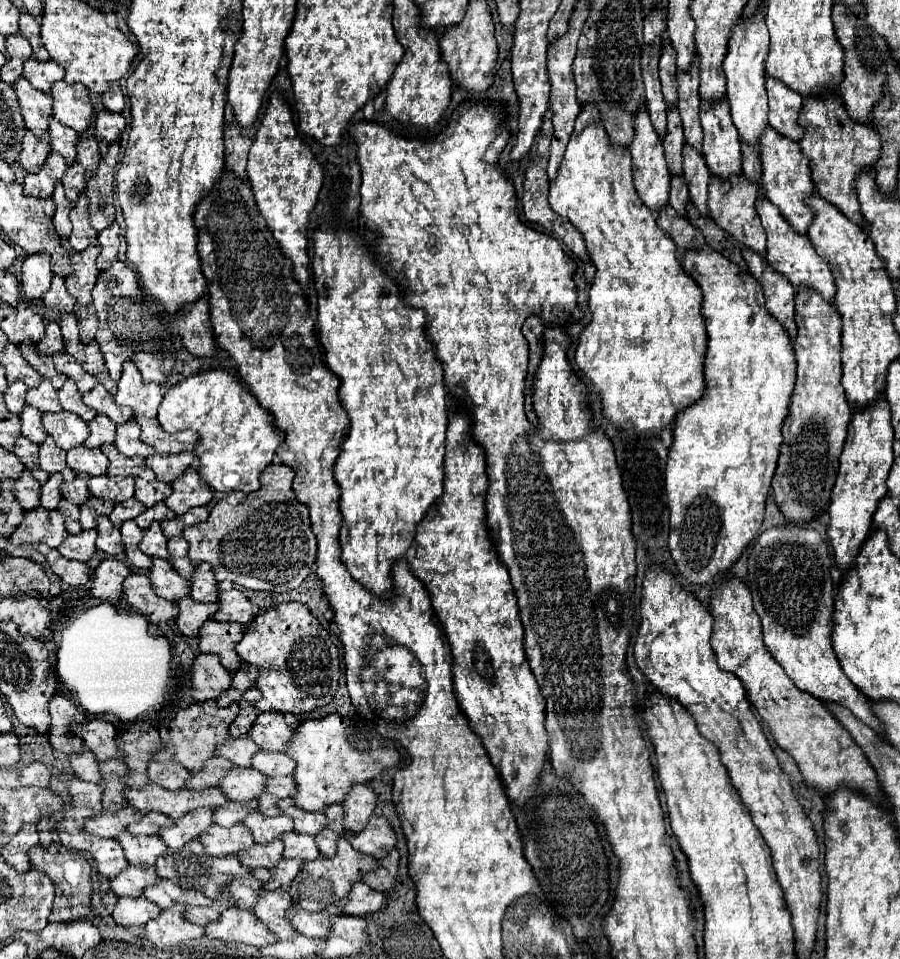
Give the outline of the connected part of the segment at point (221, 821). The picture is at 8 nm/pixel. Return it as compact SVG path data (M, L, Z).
M229 801L229 805L225 805L223 809L215 809L215 823L221 827L231 827L231 825L243 823L243 819L255 811L257 811L255 801L249 801L249 803Z

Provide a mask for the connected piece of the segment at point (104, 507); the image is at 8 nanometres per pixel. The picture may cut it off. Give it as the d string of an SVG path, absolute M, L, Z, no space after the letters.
M91 497L85 505L81 505L81 525L83 529L95 529L99 515L109 515L115 507L113 501L99 501L99 497Z

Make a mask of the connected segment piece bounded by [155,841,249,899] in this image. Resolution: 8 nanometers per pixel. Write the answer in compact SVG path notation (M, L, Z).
M189 841L183 849L171 853L171 859L159 857L159 861L155 863L155 869L159 871L159 877L175 881L183 889L201 891L209 899L217 899L219 893L227 893L227 885L235 877L245 877L249 873L249 869L243 867L237 857L213 857L205 853L201 841Z

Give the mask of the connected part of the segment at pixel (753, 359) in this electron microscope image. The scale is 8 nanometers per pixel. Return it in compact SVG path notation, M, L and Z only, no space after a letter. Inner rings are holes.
M709 245L681 253L681 267L703 291L701 313L707 327L705 391L699 401L675 417L673 443L665 469L665 493L671 509L669 549L683 577L691 583L707 583L719 571L727 571L741 551L757 537L763 523L765 499L777 467L781 425L789 413L789 397L795 385L795 353L785 327L767 311L761 283Z

